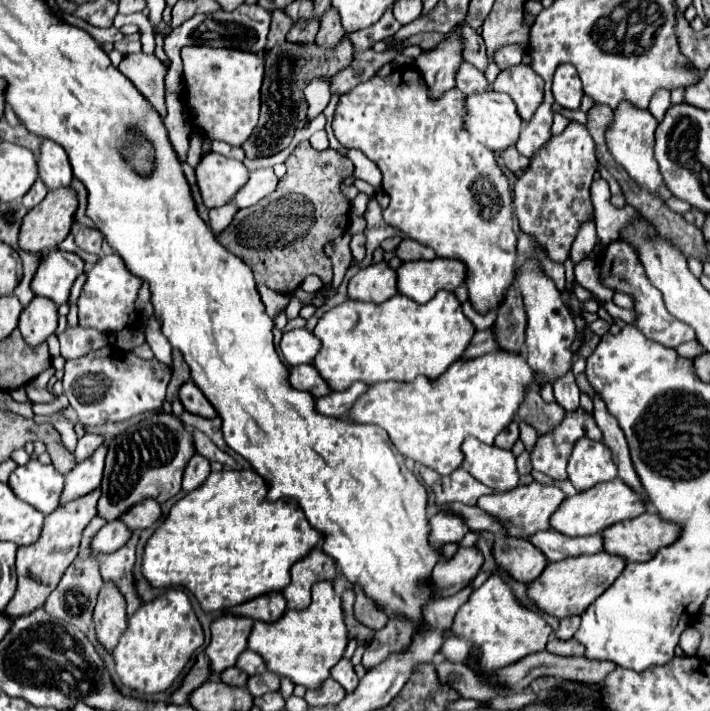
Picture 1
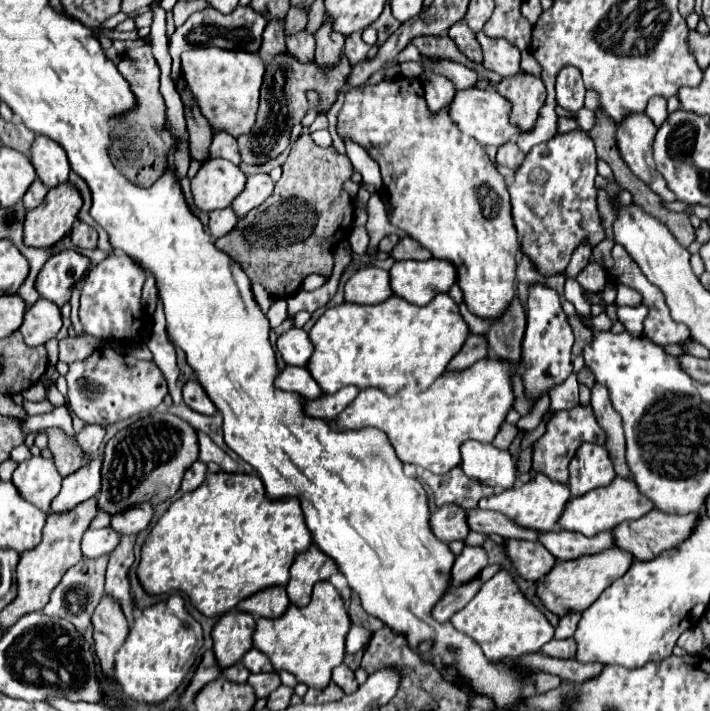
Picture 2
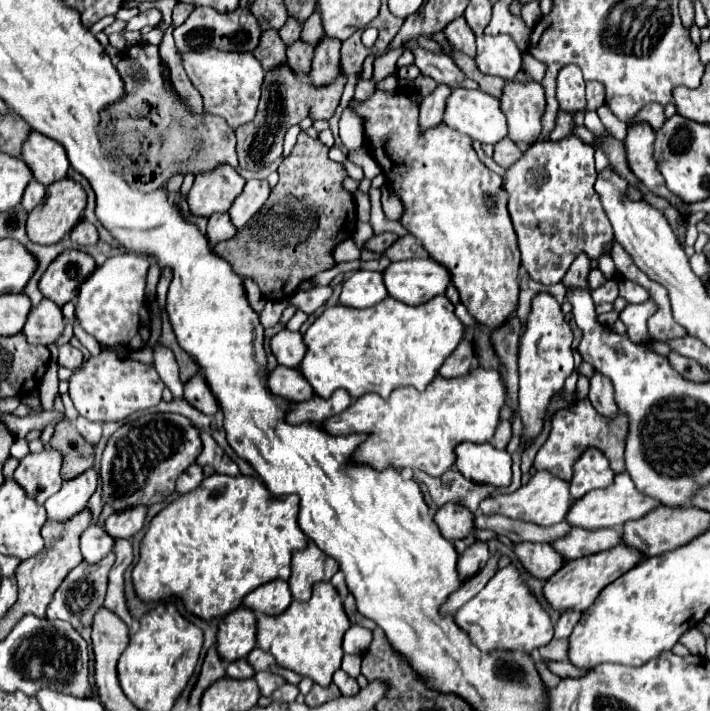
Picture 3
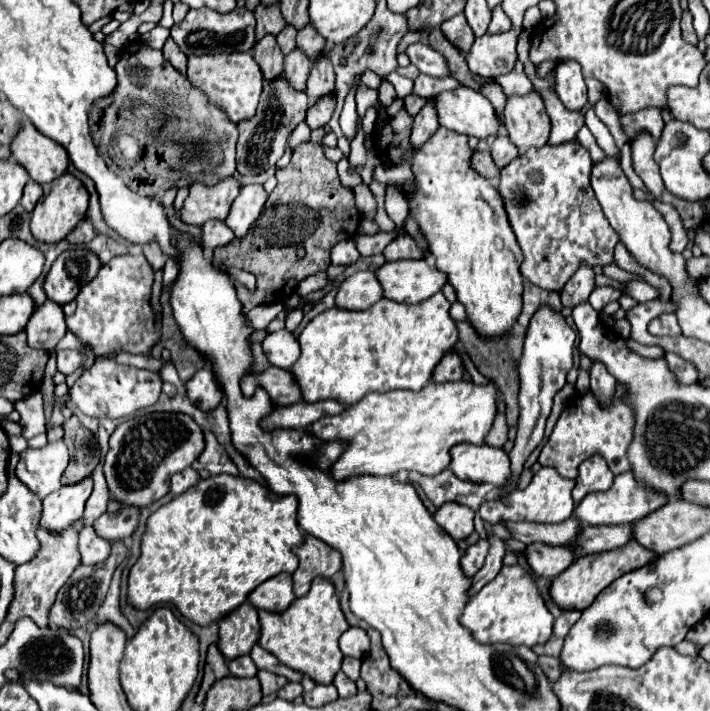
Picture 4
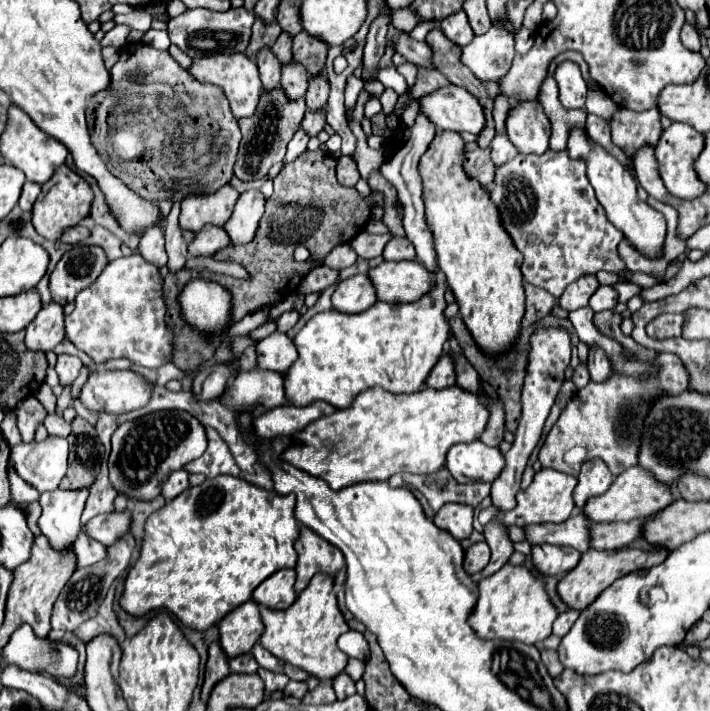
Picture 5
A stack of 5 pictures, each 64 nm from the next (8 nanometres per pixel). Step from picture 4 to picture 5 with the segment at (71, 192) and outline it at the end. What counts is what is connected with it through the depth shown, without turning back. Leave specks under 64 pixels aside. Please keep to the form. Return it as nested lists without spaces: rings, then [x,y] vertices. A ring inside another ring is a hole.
[[[62,164],[60,168],[56,168],[52,178],[42,186],[42,194],[38,196],[38,200],[32,208],[32,224],[34,224],[36,232],[40,232],[40,236],[44,236],[48,240],[58,240],[60,232],[64,228],[78,224],[80,220],[84,220],[90,214],[92,200],[94,200],[94,192],[90,188],[90,184],[82,176],[72,172],[66,164]]]

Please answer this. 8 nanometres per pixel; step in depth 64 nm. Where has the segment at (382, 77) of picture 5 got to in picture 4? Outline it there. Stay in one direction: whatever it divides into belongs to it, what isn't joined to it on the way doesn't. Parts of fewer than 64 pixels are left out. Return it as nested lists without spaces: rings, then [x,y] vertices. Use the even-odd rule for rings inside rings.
[[[392,72],[392,74],[384,76],[383,79],[388,80],[388,82],[396,88],[396,92],[398,92],[400,98],[406,98],[406,96],[412,92],[412,80],[400,76],[398,72]]]

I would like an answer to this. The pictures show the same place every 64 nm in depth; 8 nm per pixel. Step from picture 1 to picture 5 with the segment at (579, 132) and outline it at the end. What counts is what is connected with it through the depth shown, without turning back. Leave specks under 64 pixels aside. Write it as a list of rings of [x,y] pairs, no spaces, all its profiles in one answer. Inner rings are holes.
[[[548,150],[544,156],[518,154],[498,166],[490,198],[498,206],[504,230],[524,254],[524,280],[548,290],[556,300],[568,284],[584,274],[626,270],[618,254],[618,242],[624,234],[604,216],[604,208],[584,174],[584,162],[570,160],[566,150]]]

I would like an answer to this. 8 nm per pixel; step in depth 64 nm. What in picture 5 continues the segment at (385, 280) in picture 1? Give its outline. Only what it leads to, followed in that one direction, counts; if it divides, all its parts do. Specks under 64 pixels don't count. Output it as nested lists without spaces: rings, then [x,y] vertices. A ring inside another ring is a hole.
[[[356,274],[348,280],[342,280],[332,294],[332,308],[344,314],[364,312],[376,302],[376,290],[366,274]]]

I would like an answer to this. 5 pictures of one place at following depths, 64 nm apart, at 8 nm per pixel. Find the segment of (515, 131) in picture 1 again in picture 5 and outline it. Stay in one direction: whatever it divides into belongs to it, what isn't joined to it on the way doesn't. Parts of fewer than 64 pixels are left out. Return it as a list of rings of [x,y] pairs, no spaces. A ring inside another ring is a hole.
[[[450,84],[422,96],[418,104],[418,112],[440,130],[480,134],[480,128],[484,128],[480,102],[466,88]]]

